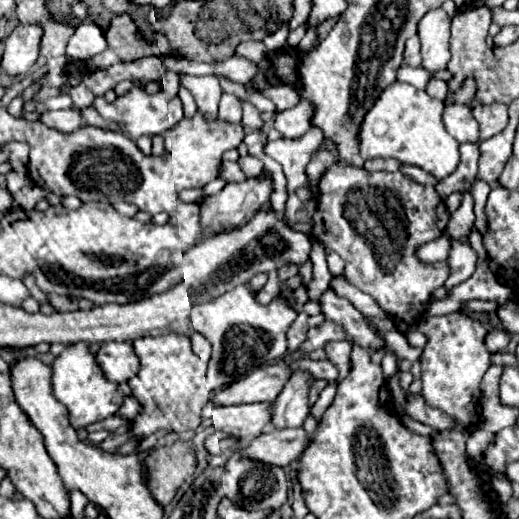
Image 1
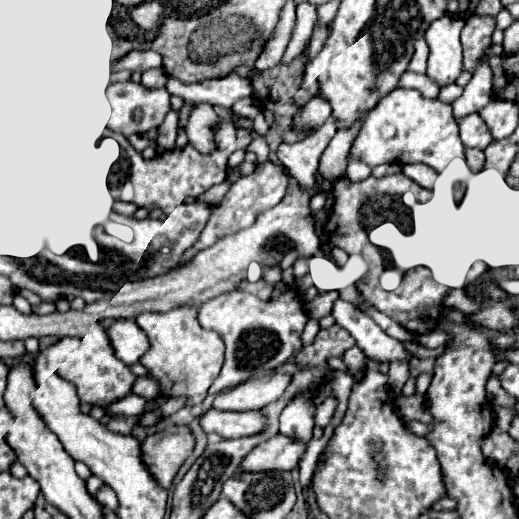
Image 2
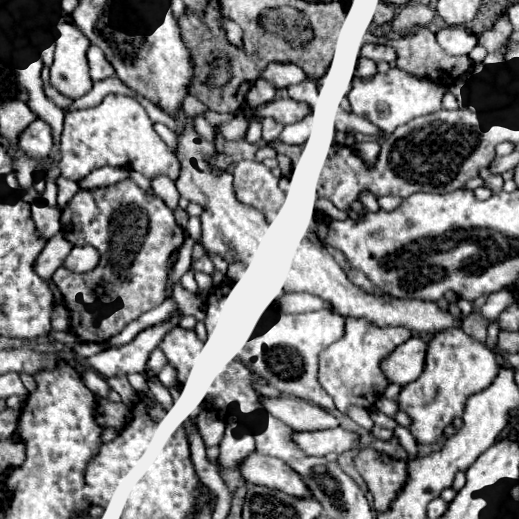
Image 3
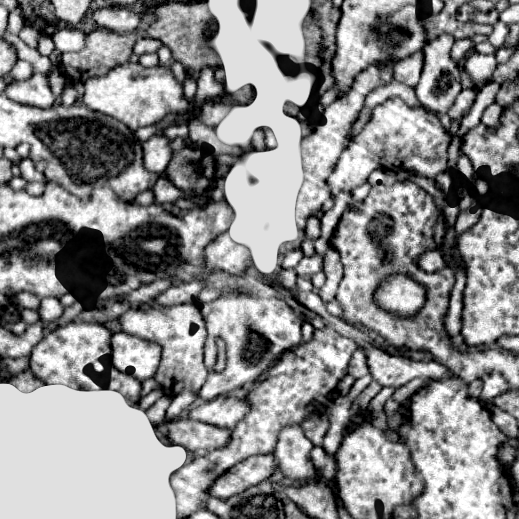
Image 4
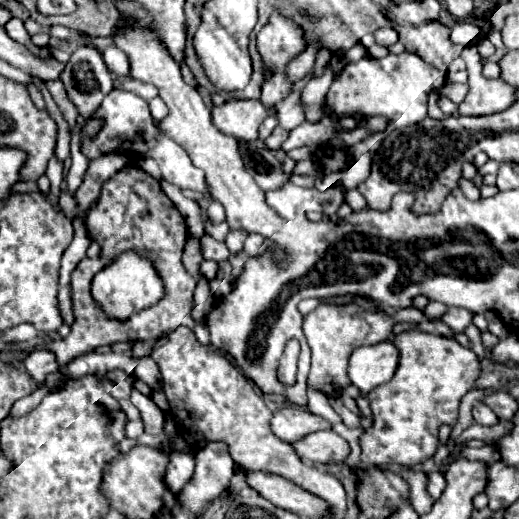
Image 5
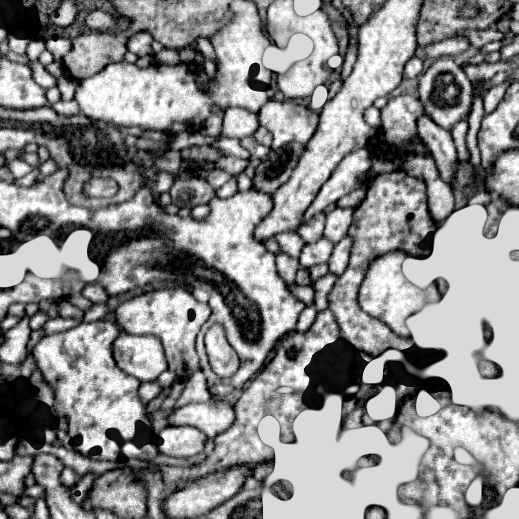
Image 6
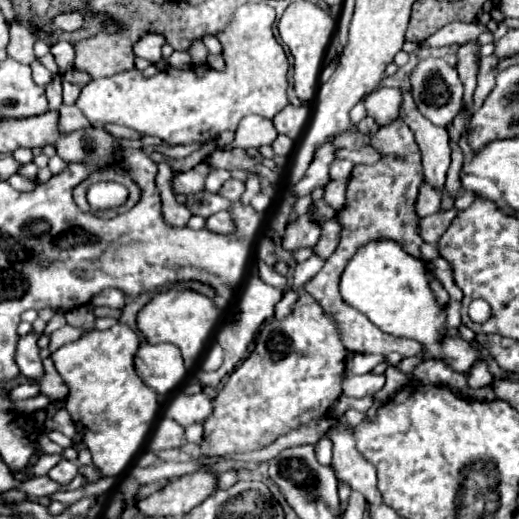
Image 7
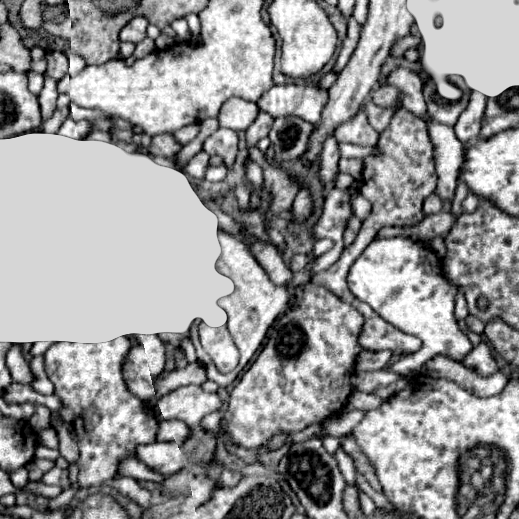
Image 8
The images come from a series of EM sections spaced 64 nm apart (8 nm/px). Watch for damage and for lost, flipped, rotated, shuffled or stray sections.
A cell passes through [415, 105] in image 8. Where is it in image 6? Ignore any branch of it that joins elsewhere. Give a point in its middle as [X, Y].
[441, 144]

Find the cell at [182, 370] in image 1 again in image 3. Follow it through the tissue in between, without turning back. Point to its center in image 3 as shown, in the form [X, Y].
[350, 369]

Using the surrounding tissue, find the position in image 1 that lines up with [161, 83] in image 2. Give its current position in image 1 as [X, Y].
[168, 61]

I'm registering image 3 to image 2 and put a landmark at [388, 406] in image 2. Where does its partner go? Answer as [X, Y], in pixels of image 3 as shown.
[131, 412]

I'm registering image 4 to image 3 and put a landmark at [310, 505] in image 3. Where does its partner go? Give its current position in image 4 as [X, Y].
[221, 499]

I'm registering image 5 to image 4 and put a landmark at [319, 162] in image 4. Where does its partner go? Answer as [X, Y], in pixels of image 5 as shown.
[208, 153]

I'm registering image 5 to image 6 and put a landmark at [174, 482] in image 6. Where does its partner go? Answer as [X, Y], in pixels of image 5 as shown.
[335, 491]

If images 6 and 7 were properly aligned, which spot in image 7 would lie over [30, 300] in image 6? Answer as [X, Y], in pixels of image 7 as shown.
[44, 307]

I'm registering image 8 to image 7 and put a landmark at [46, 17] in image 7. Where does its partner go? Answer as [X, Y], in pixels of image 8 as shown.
[43, 24]

